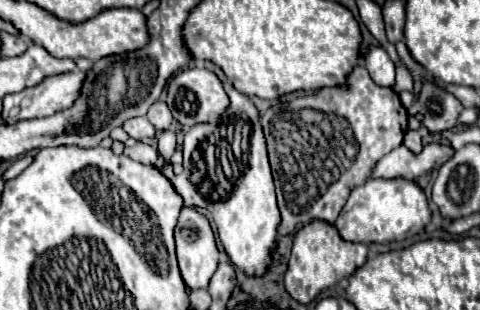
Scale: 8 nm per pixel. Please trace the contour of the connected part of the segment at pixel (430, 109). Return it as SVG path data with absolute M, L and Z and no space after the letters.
M424 84L418 100L410 106L408 114L422 114L422 126L430 134L438 134L444 130L452 130L462 112L462 104L442 88L434 84Z

